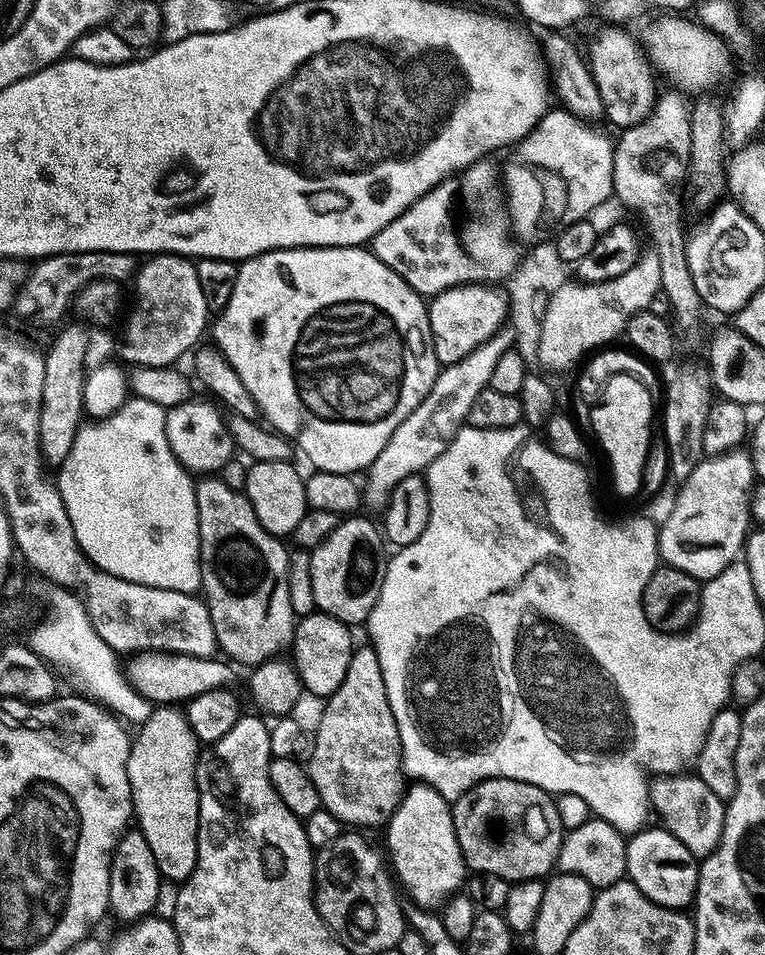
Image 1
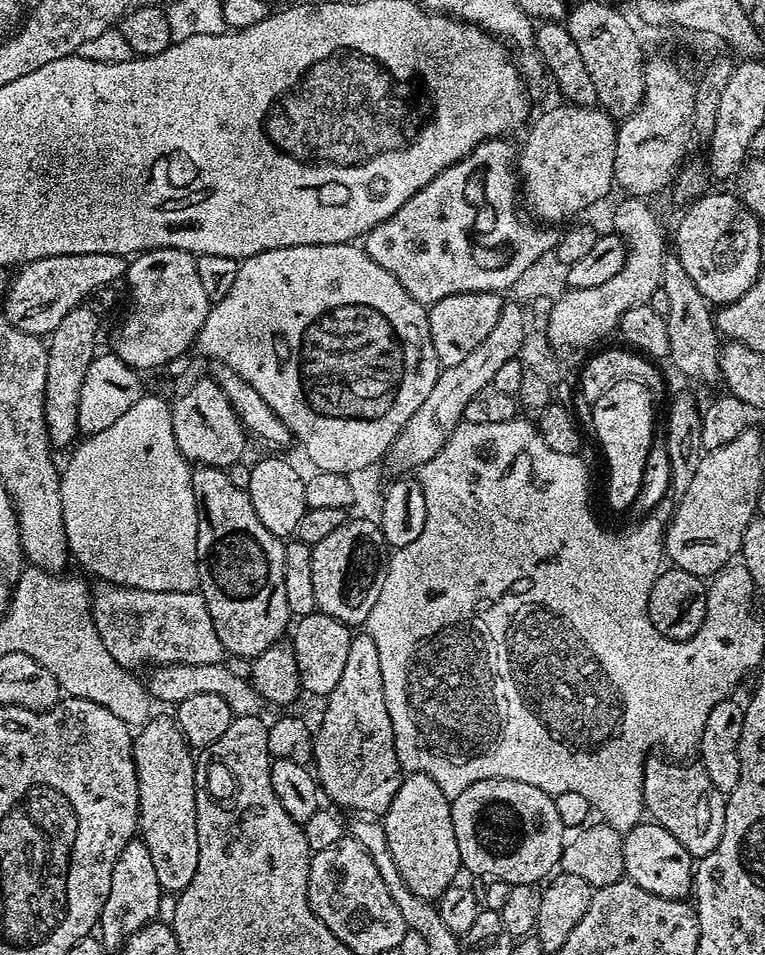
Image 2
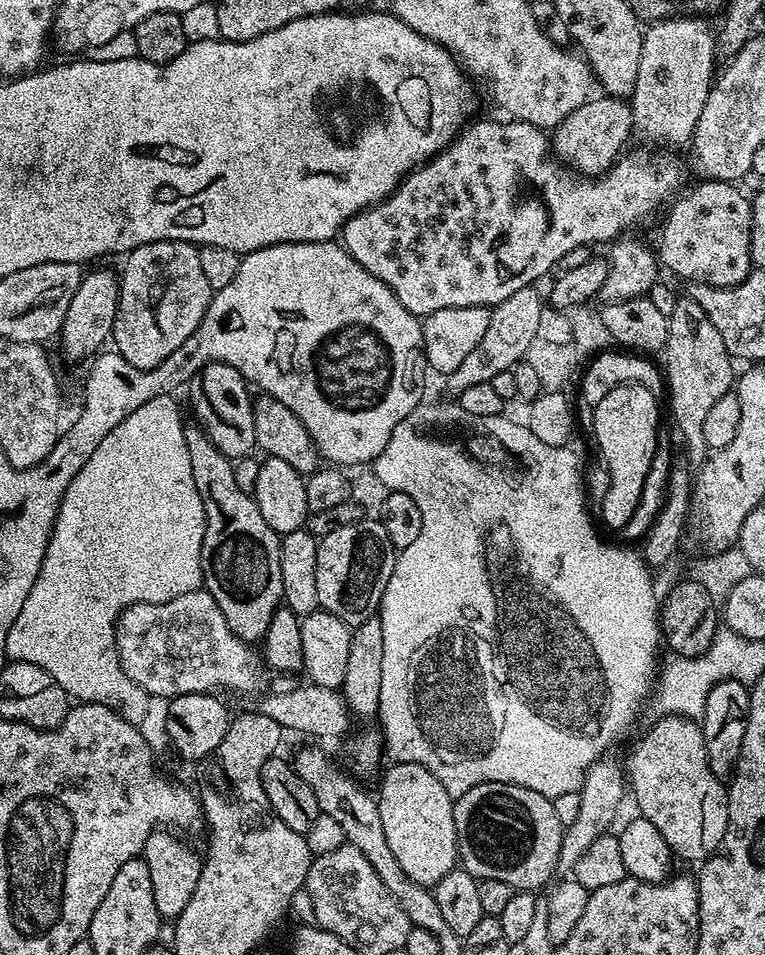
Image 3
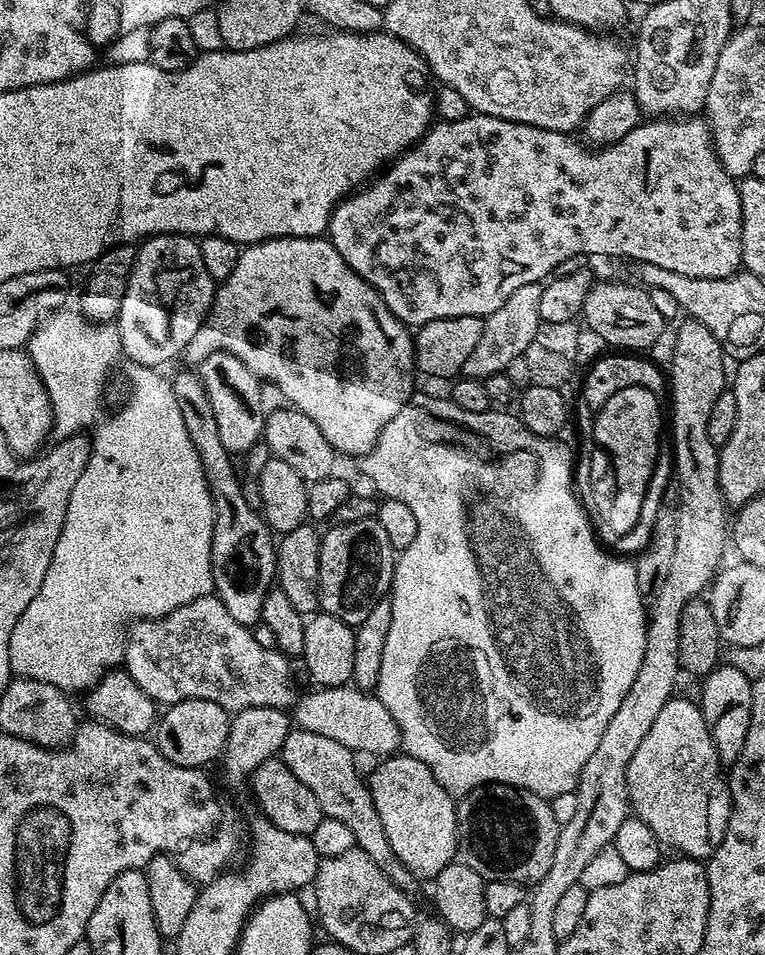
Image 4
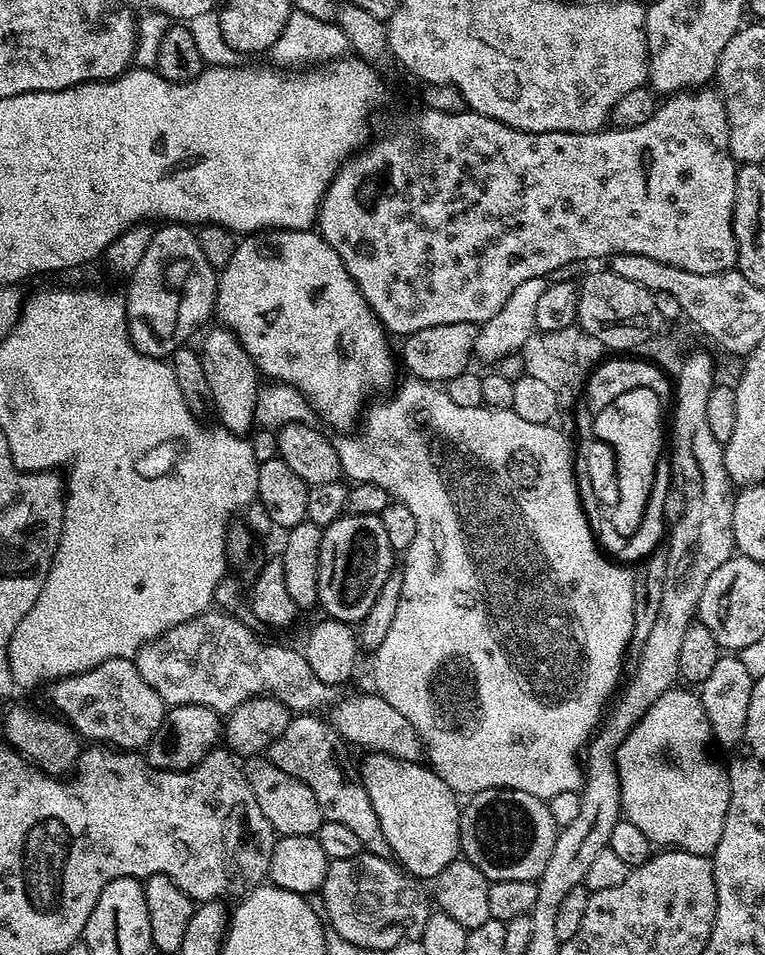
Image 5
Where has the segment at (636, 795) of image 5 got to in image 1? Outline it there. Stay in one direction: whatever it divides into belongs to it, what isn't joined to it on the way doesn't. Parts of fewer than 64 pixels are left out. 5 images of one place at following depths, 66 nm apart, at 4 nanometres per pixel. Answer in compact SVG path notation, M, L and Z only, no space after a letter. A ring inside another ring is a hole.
M664 774L657 780L660 781L657 784L655 781L650 788L650 804L655 815L656 812L660 815L662 827L674 834L674 838L678 838L678 842L682 842L682 846L686 846L686 850L690 850L690 854L697 858L715 852L724 829L725 801L712 793L706 787L706 782L702 782L695 774Z

